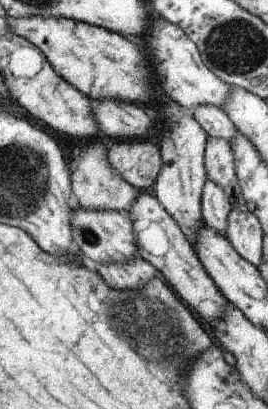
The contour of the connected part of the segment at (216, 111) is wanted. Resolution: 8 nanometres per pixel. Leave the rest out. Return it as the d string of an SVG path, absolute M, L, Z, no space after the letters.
M214 104L193 107L192 115L206 129L209 137L224 138L231 142L236 135L236 126L229 120L227 113Z

